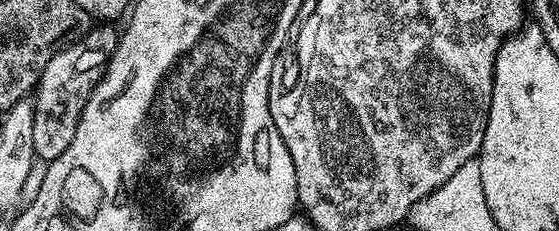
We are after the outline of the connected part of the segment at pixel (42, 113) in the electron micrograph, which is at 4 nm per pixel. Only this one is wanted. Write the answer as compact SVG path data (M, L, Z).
M93 25L78 43L72 43L67 49L55 53L43 69L35 88L34 156L43 163L57 159L70 147L75 130L79 129L79 117L83 105L91 97L95 85L103 77L107 65L117 48L118 28L113 25Z

